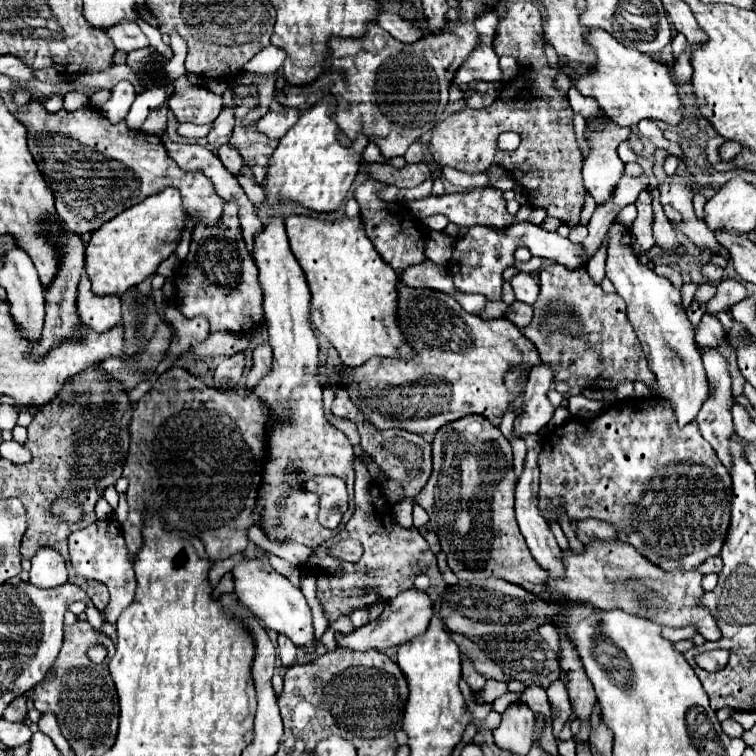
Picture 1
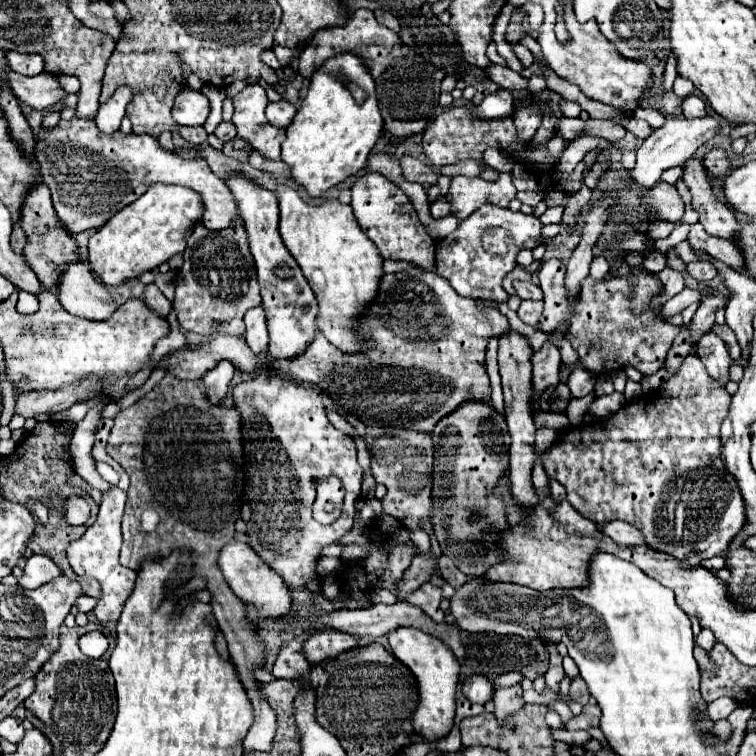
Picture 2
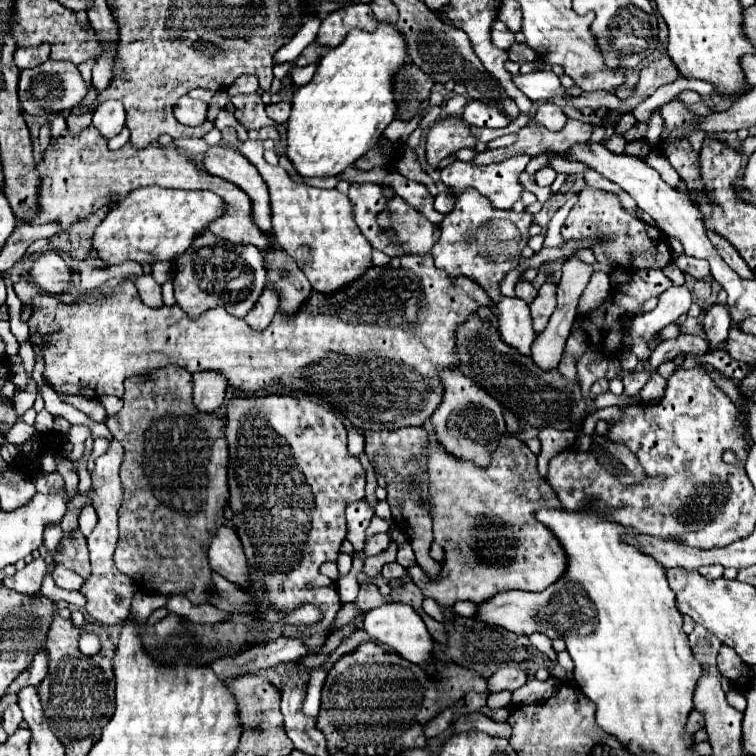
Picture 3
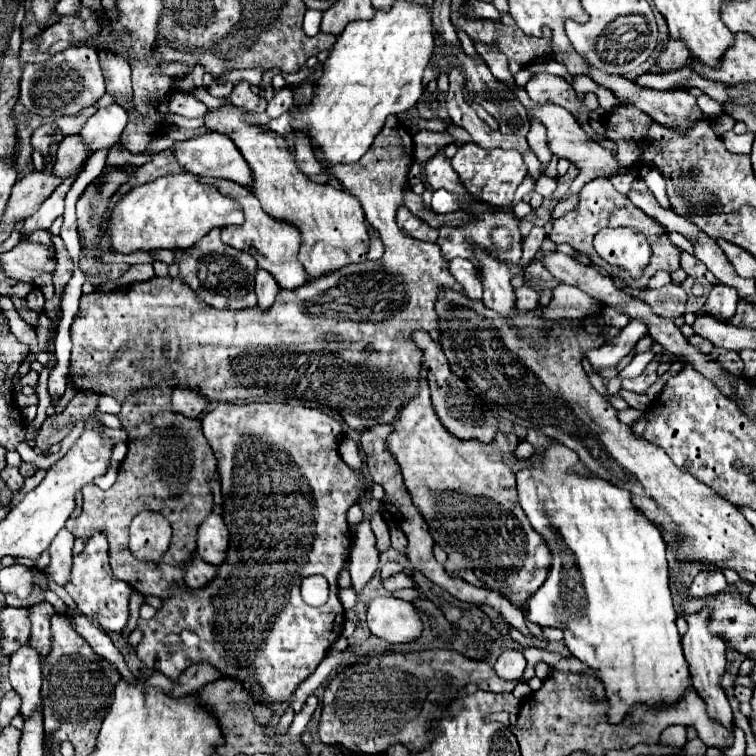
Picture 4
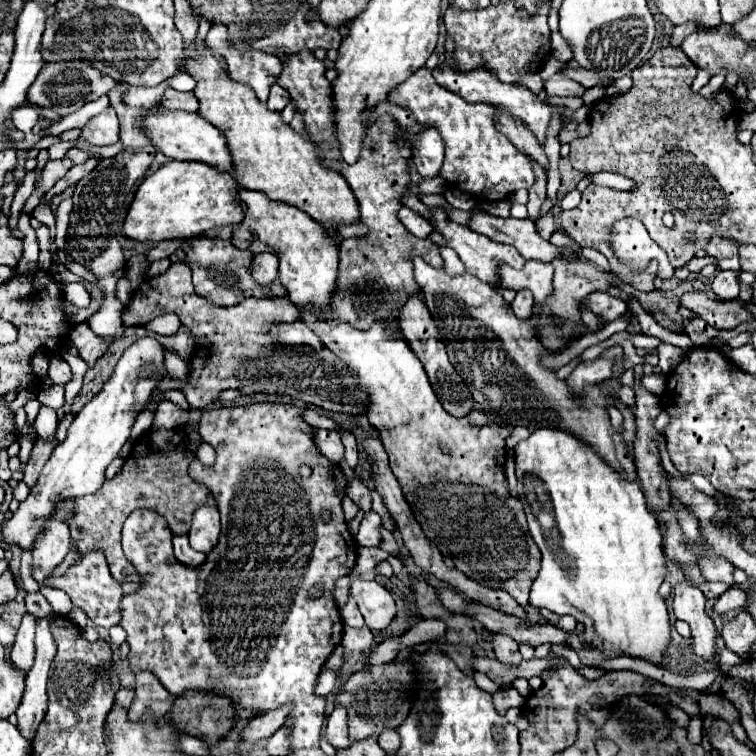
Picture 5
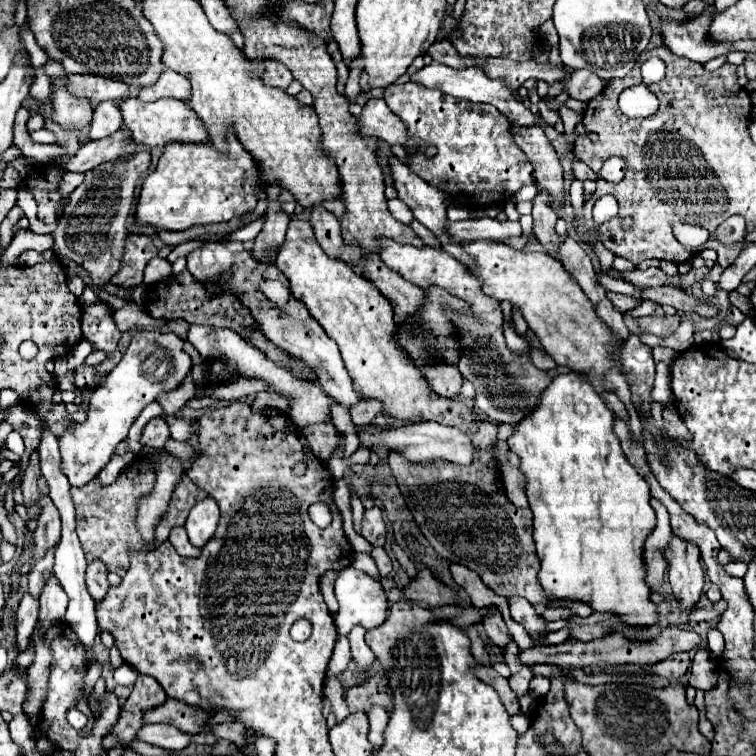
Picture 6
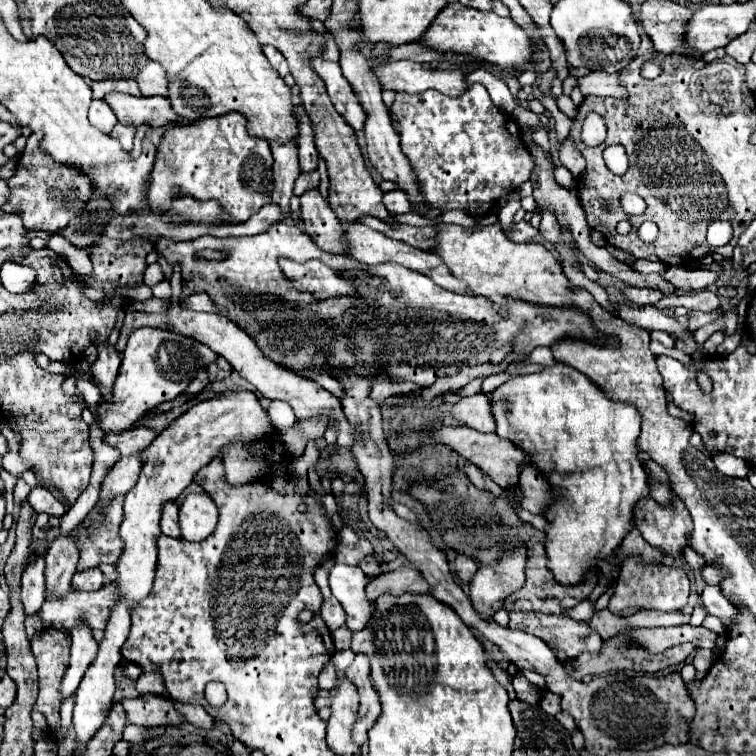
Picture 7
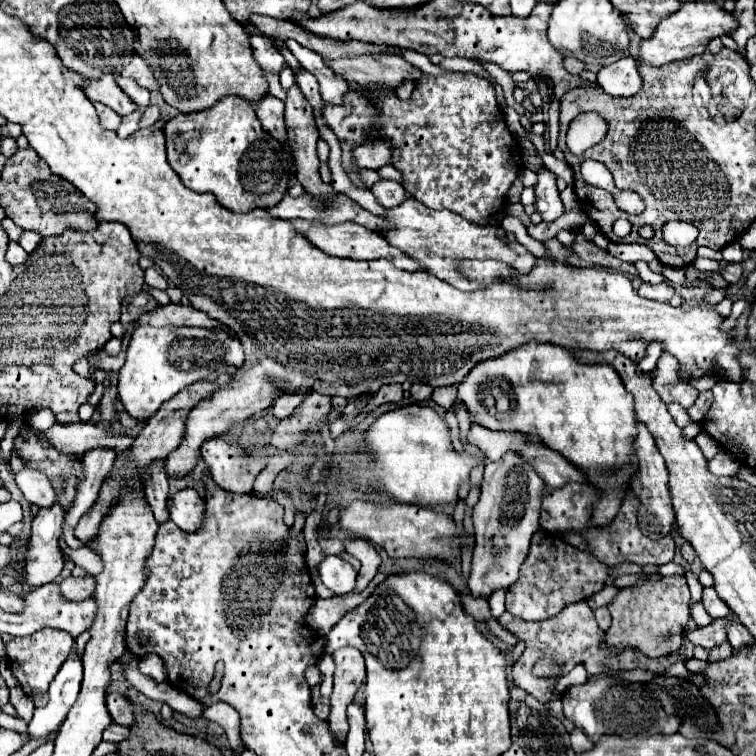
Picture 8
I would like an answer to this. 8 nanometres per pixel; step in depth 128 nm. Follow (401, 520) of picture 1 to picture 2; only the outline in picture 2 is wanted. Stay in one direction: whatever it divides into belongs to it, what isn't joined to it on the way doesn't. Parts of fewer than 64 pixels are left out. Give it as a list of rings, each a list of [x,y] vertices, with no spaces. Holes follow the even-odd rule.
[[[410,532],[410,540],[416,544],[420,552],[428,552],[430,548],[430,536],[426,532]]]

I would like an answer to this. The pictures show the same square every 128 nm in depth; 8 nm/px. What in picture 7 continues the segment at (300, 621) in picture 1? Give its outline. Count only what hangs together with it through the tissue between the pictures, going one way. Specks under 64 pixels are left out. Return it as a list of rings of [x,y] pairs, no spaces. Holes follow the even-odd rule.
[[[188,494],[178,512],[178,524],[182,538],[200,542],[210,536],[218,522],[218,510],[208,494]]]

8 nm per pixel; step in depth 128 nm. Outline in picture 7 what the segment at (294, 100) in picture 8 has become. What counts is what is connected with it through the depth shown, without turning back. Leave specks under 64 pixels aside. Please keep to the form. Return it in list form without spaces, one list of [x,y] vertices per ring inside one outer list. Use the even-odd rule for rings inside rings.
[[[296,106],[296,120],[298,120],[298,158],[300,170],[310,174],[318,166],[318,150],[314,146],[314,126],[302,106]],[[318,188],[306,190],[300,196],[300,202],[302,202],[302,228],[304,228],[304,232],[308,232],[308,236],[312,236],[312,240],[316,240],[316,244],[322,250],[344,254],[344,252],[340,252],[340,232],[344,232],[344,224],[336,218],[328,200],[320,196],[320,190]]]

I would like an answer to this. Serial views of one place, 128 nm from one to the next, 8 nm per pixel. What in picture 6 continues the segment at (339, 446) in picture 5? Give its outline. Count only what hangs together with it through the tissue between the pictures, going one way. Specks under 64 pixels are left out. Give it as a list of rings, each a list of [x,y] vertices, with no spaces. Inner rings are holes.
[[[310,424],[304,428],[310,448],[318,458],[328,460],[332,450],[340,444],[340,436],[332,424]]]

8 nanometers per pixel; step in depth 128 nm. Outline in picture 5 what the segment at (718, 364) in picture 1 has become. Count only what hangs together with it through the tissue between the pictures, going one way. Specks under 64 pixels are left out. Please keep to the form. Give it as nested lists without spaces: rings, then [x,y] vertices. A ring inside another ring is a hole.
[[[720,270],[710,284],[720,300],[734,300],[738,298],[738,272],[734,270]]]

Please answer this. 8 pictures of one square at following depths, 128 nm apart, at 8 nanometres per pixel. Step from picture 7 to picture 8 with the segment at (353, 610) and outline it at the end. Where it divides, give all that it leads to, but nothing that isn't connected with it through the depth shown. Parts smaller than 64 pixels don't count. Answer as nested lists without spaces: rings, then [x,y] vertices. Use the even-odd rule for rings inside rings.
[[[326,554],[316,568],[310,568],[310,574],[316,574],[322,580],[322,584],[336,594],[348,594],[356,584],[354,568],[334,554]]]

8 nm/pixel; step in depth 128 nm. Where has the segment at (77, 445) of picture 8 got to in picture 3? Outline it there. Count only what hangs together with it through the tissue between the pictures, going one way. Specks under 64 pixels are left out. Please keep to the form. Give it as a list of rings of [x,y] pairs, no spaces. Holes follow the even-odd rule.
[[[200,372],[192,374],[194,388],[192,388],[192,404],[198,412],[214,412],[226,392],[224,376],[216,376],[216,372]]]

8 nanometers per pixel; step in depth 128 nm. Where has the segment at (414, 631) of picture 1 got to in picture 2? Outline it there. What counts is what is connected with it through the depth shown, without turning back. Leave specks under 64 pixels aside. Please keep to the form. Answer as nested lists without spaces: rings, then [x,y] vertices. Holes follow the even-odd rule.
[[[429,582],[422,584],[410,596],[406,596],[406,602],[420,606],[434,622],[444,622],[444,610],[440,608],[440,600],[442,600],[442,588],[432,586]],[[326,628],[326,630],[320,630],[316,634],[312,634],[304,646],[302,646],[302,652],[306,656],[306,660],[312,664],[312,666],[322,666],[324,662],[336,658],[340,652],[346,652],[356,644],[356,636],[352,634],[344,634],[344,632],[338,632],[338,630],[332,630],[332,628]]]

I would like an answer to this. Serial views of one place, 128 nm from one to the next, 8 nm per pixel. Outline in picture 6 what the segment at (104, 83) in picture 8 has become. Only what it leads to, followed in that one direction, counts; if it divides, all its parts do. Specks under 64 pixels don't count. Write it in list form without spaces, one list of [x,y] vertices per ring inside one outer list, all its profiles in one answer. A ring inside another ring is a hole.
[[[128,98],[118,102],[124,126],[132,132],[136,142],[144,142],[146,146],[164,146],[172,140],[184,140],[184,142],[204,142],[208,140],[208,134],[204,132],[204,126],[200,120],[196,120],[196,114],[188,110],[188,106],[176,98],[160,98],[156,102],[142,102],[138,98]]]

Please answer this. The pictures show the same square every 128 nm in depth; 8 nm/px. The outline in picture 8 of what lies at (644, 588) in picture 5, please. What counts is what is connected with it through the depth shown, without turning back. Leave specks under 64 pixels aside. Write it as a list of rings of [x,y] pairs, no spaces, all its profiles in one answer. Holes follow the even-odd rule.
[[[530,340],[500,356],[480,360],[464,378],[464,382],[458,384],[458,398],[468,406],[476,424],[490,430],[538,434],[548,448],[560,452],[562,456],[568,456],[568,460],[576,460],[576,464],[580,464],[580,470],[588,476],[589,483],[604,490],[604,496],[600,498],[600,504],[596,504],[592,520],[596,520],[598,524],[608,524],[608,520],[616,516],[620,496],[624,494],[624,488],[630,482],[632,474],[632,460],[628,460],[632,452],[628,452],[628,442],[632,442],[636,412],[632,408],[630,392],[626,392],[620,376],[610,364],[584,364],[574,356],[574,350],[570,348]]]

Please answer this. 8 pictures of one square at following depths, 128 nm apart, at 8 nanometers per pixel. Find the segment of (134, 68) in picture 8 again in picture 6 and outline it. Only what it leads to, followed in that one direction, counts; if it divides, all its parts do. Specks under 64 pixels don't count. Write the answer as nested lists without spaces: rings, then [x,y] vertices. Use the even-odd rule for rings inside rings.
[[[164,70],[158,78],[156,84],[152,86],[144,86],[140,90],[140,100],[144,102],[154,102],[158,98],[164,98],[164,96],[170,96],[170,98],[178,98],[178,100],[186,100],[190,96],[190,84],[184,76],[180,76],[178,72],[172,72],[172,70]]]

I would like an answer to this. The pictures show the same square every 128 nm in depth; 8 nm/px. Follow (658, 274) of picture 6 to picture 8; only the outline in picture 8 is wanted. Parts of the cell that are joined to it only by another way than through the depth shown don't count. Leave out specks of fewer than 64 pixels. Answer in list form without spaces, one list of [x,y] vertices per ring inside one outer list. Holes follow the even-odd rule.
[[[732,262],[732,264],[728,264],[726,270],[722,270],[720,274],[724,276],[726,282],[730,282],[730,284],[738,284],[738,282],[740,282],[740,276],[742,276],[742,268],[740,268],[738,262]]]

